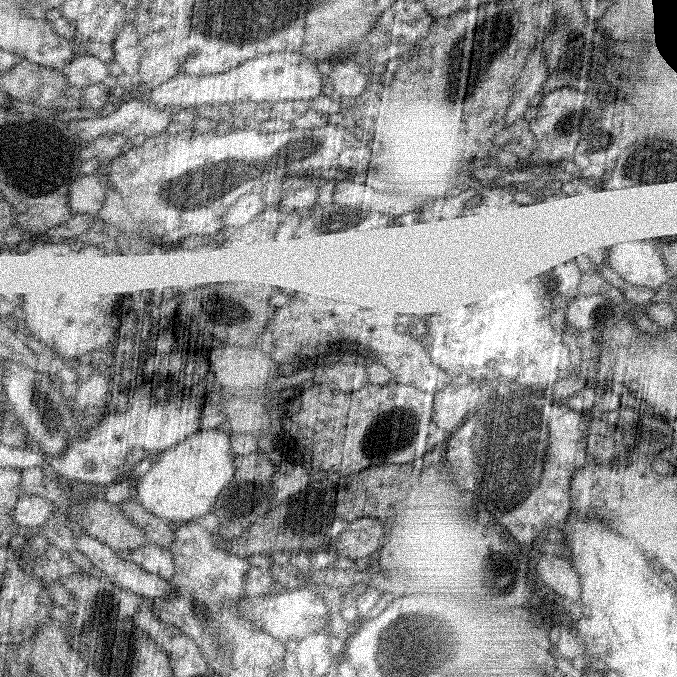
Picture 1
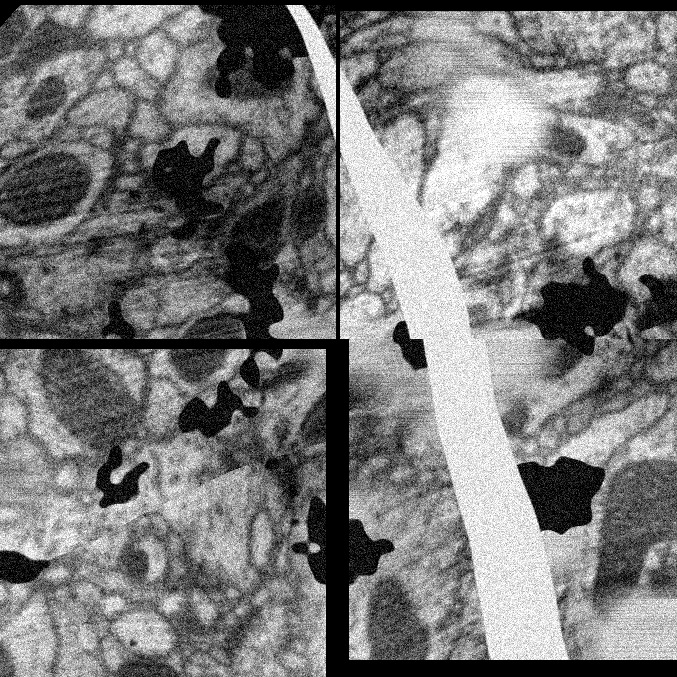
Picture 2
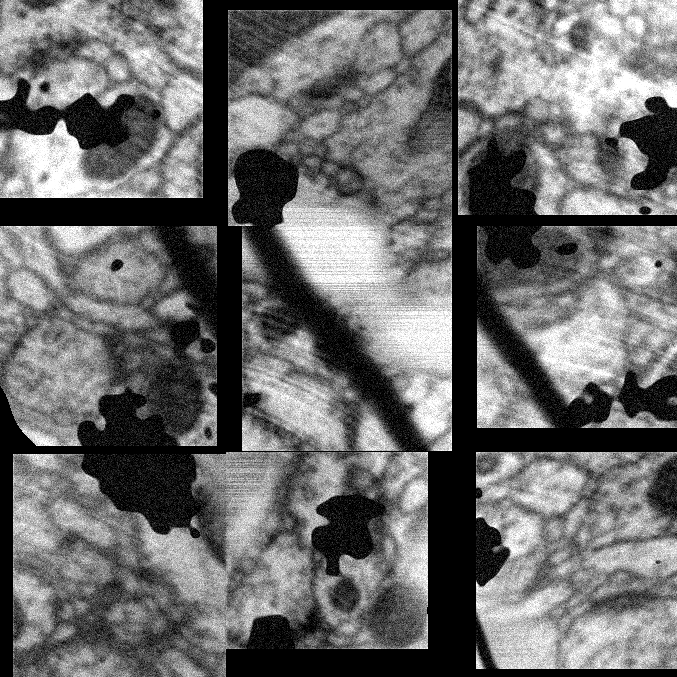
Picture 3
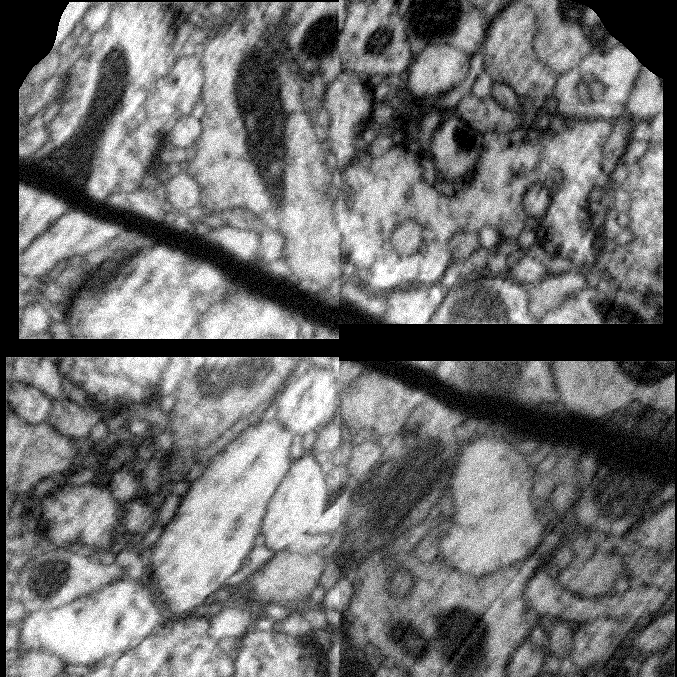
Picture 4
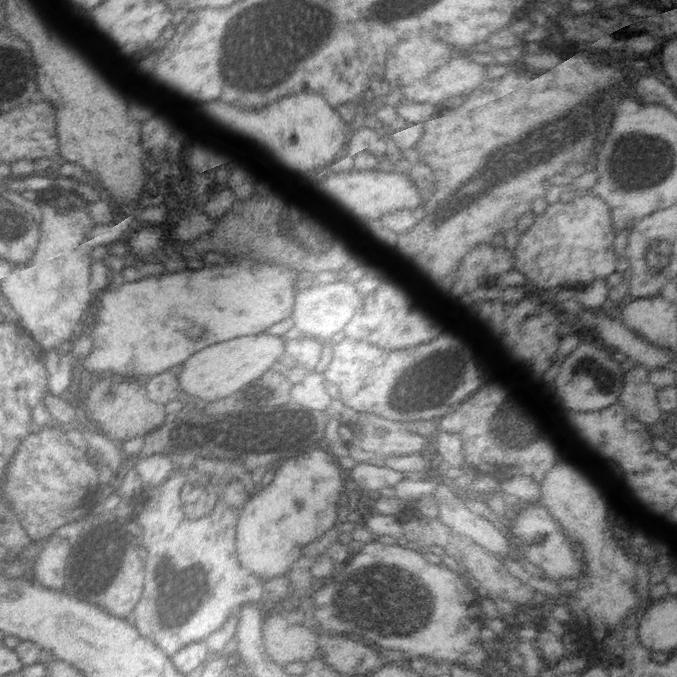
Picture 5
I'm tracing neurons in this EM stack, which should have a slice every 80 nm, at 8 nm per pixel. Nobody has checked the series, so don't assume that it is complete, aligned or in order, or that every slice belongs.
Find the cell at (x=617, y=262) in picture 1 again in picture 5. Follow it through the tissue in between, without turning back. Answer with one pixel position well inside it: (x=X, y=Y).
(x=655, y=319)

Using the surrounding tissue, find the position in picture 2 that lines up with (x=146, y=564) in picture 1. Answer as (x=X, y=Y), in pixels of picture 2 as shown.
(x=361, y=58)

